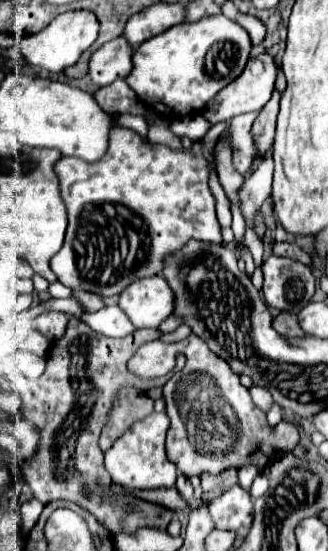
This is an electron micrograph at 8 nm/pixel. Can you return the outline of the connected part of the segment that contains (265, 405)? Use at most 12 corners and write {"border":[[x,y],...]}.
{"border":[[256,384],[250,388],[250,396],[256,406],[264,412],[274,404],[272,396],[258,388]]}

